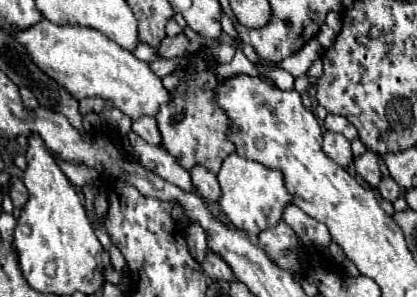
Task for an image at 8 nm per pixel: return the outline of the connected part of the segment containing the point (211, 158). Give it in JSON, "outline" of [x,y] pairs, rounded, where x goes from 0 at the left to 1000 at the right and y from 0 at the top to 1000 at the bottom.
{"outline":[[[460,185],[446,273],[412,306],[417,327],[408,347],[386,354],[374,414],[388,461],[388,495],[408,522],[417,522],[441,569],[456,569],[465,562],[465,549],[475,549],[489,556],[499,576],[523,582],[532,542],[561,508],[561,488],[542,468],[552,407],[513,333],[513,293],[523,286],[523,266],[508,239],[499,239],[499,226],[508,219],[518,219],[518,205]]]}

